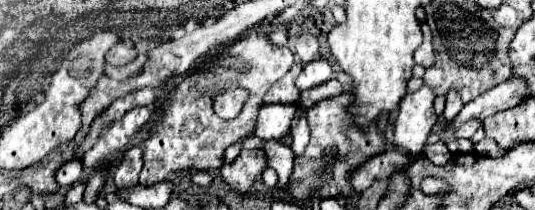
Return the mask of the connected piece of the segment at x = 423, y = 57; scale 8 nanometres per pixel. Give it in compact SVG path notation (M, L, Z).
M425 20L421 22L421 30L423 30L423 44L415 50L415 62L421 64L423 68L429 68L433 64L433 46L431 46L431 30Z

